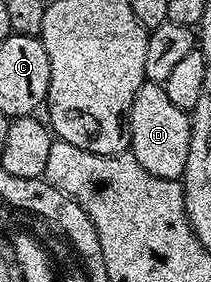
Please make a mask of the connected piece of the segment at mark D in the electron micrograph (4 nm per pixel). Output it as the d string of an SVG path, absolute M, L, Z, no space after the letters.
M144 82L135 93L135 101L127 116L129 151L155 177L180 180L187 169L187 153L191 149L193 125L190 116L167 97L160 83Z

